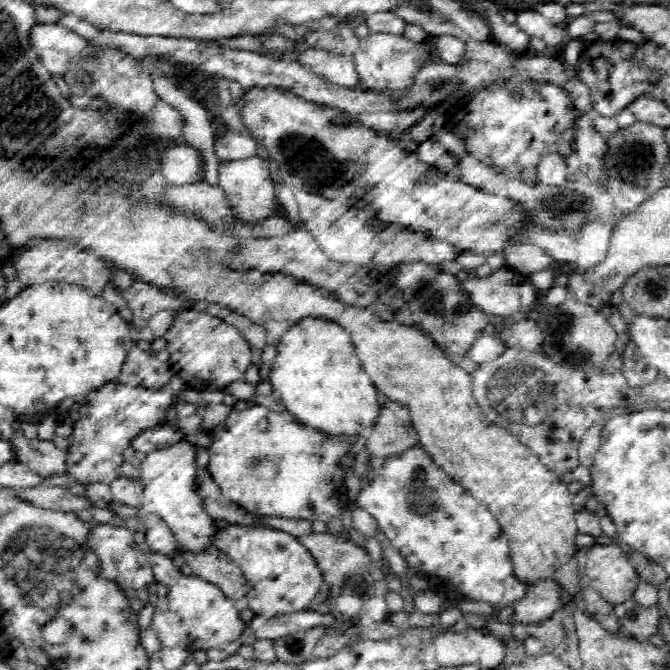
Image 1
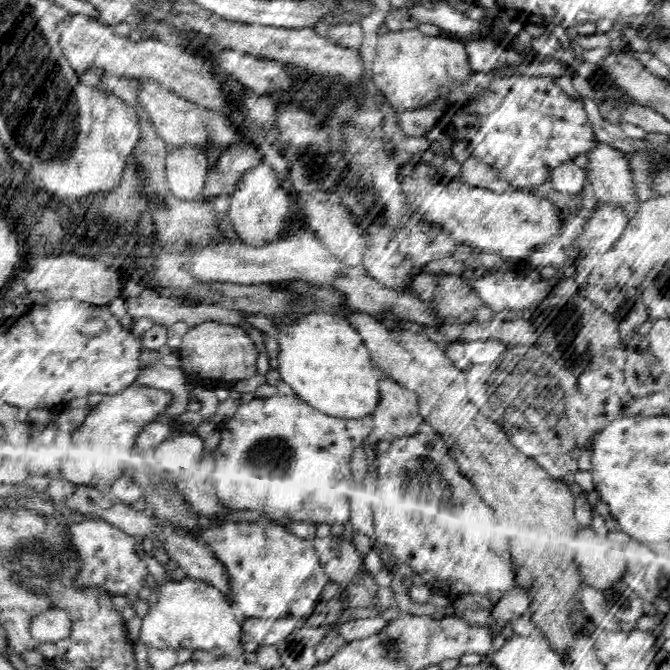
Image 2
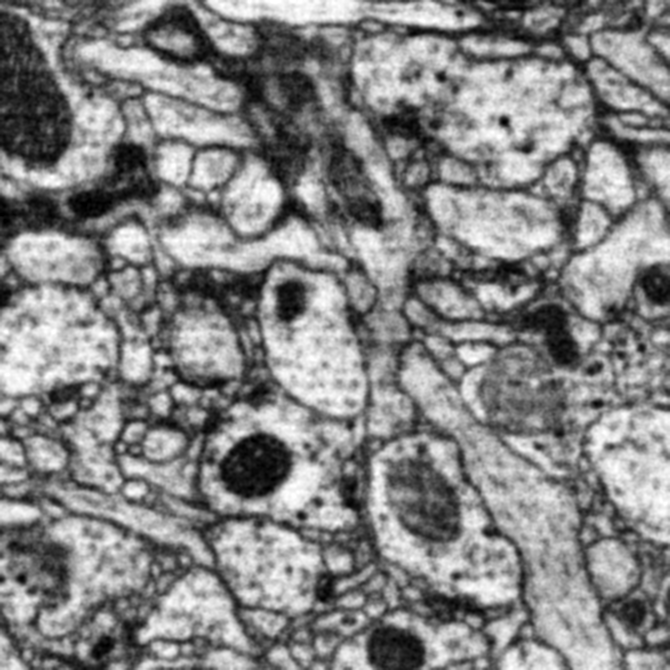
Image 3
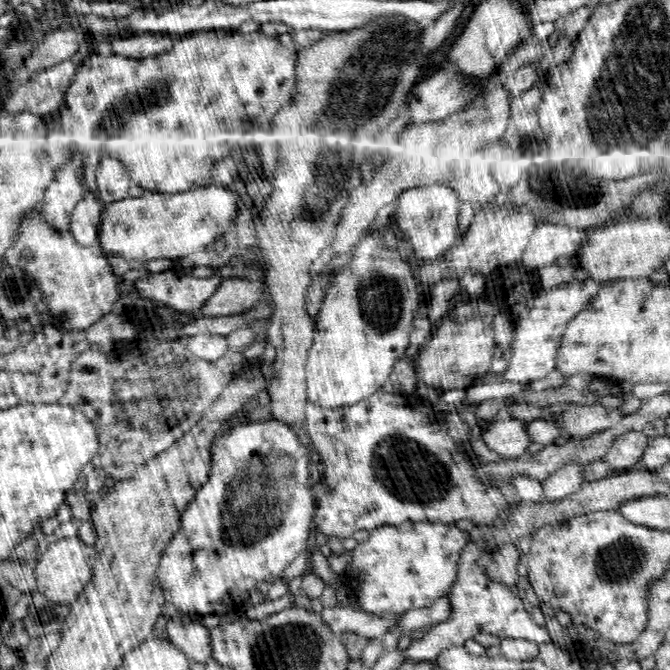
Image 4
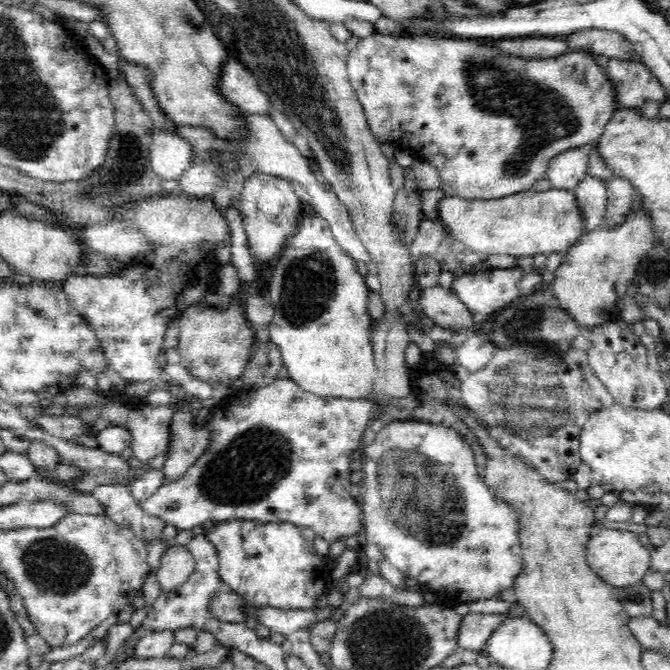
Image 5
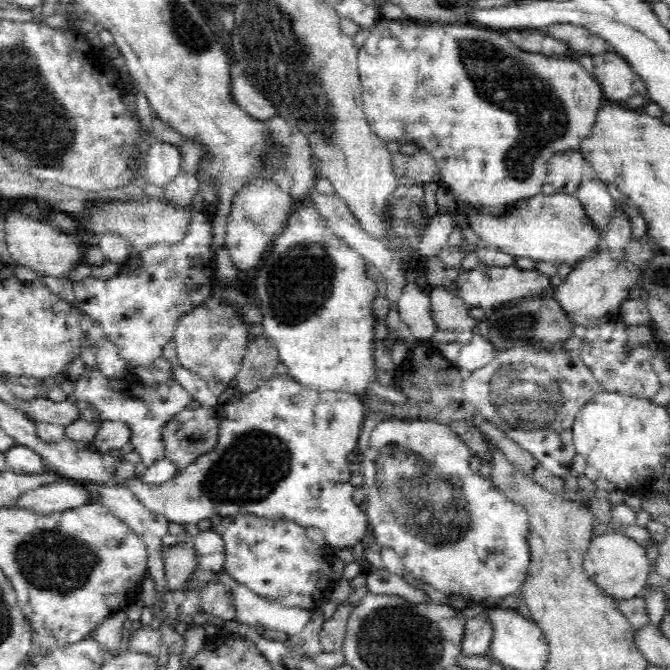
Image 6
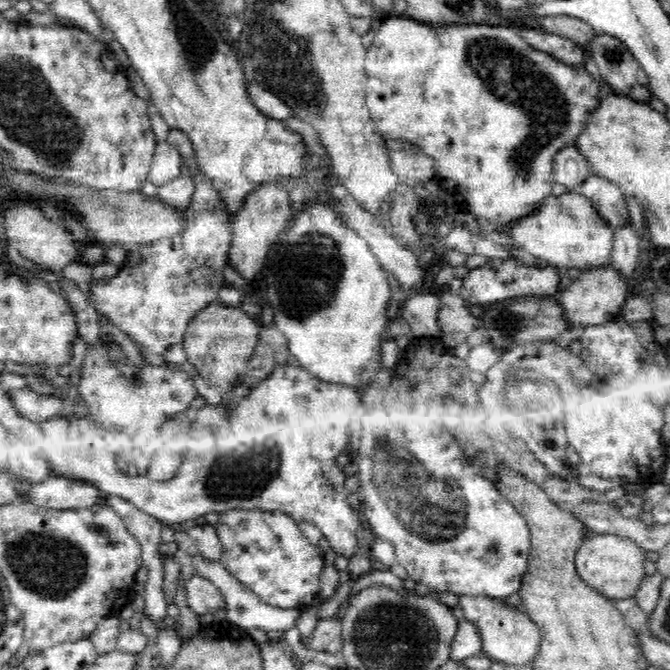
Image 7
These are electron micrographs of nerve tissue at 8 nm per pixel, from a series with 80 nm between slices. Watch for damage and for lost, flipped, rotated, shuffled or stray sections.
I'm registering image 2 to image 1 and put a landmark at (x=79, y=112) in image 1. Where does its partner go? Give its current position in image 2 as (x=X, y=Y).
(x=91, y=107)

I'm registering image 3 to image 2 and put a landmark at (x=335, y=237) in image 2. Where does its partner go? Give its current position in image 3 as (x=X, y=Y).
(x=327, y=228)

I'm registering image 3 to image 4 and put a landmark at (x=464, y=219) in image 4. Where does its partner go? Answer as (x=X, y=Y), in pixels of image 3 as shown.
(x=218, y=210)

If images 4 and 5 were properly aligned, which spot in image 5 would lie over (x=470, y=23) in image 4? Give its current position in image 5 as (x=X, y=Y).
(x=192, y=14)

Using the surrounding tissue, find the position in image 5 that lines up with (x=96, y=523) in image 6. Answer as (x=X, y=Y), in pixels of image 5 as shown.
(x=95, y=530)

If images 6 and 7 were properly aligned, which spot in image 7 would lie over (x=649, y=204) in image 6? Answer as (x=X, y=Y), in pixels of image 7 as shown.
(x=654, y=203)

